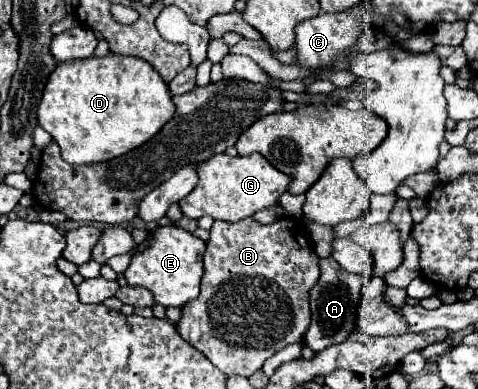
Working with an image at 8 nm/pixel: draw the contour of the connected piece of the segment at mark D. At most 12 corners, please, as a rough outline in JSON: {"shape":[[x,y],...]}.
{"shape":[[135,56],[67,60],[37,110],[69,164],[107,162],[175,114]]}

